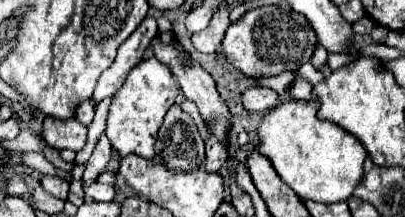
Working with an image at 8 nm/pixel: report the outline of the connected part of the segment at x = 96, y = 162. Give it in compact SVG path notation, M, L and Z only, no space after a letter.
M102 134L100 140L98 140L98 144L96 144L96 148L94 148L94 152L92 152L92 156L90 156L90 160L88 160L88 164L86 164L86 172L82 176L82 180L86 184L96 182L96 176L102 174L102 170L110 162L110 154L112 154L110 140L106 138L106 134Z

